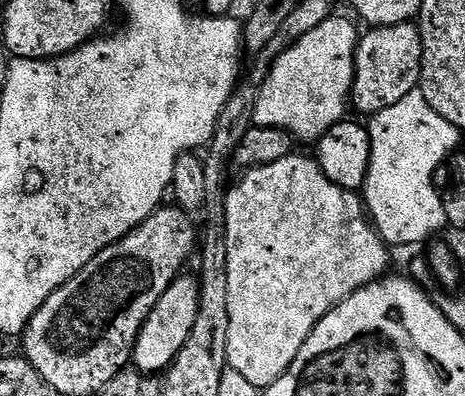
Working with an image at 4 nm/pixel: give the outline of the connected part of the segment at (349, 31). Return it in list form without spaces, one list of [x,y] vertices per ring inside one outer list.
[[[331,17],[316,25],[316,29],[300,37],[272,65],[267,80],[259,89],[254,115],[257,126],[287,131],[298,141],[317,141],[325,131],[347,118],[346,107],[348,111],[354,89],[354,58],[360,31],[354,28],[353,18],[338,18]]]

